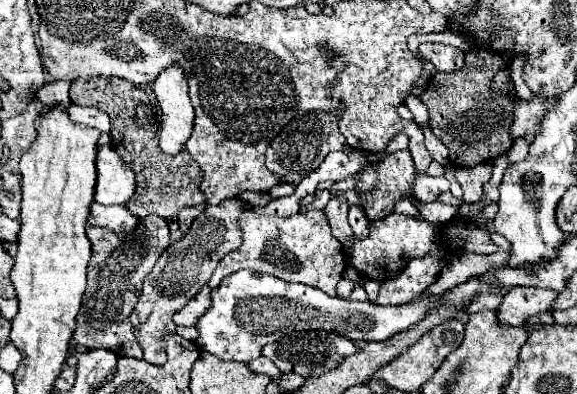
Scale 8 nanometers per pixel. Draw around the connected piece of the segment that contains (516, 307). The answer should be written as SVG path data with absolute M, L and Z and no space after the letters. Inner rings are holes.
M513 287L501 301L497 309L497 319L501 325L509 327L521 327L527 323L529 317L539 315L547 311L557 293L551 289L539 289L539 287Z

